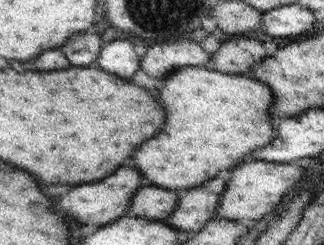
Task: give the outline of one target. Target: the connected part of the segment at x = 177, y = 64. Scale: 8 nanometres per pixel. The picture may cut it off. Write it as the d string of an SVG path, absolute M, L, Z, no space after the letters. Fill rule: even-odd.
M186 36L173 43L161 43L147 49L147 53L141 57L141 69L147 75L159 77L167 71L173 71L187 67L205 67L213 69L211 54L207 53L199 42L189 41ZM169 67L169 69L167 69Z

